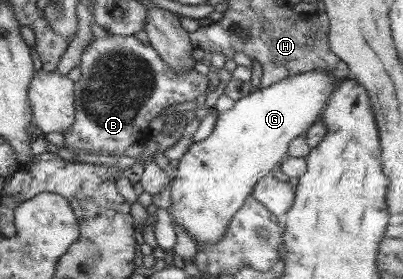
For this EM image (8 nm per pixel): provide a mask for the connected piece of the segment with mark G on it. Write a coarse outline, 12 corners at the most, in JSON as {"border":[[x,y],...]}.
{"border":[[340,82],[251,92],[176,168],[168,208],[196,242],[229,222]]}

